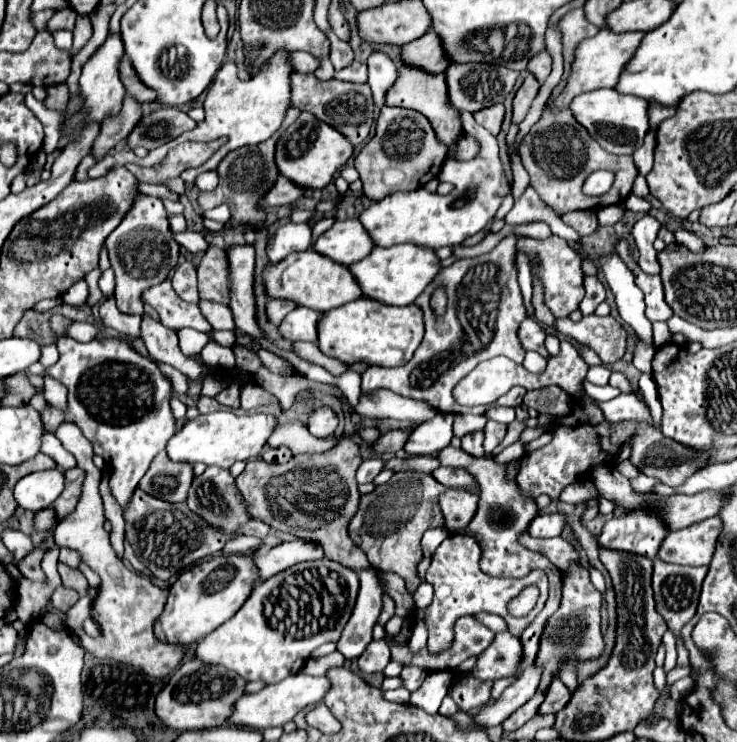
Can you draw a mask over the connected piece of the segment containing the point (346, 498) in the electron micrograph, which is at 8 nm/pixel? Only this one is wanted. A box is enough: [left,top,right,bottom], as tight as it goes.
[235,439,369,571]

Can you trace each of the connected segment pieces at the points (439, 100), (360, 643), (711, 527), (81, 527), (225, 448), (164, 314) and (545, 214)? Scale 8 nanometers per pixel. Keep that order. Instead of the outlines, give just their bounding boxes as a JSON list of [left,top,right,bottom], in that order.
[[385,63,465,159],[337,569,383,659],[659,517,721,565],[53,423,189,679],[167,411,277,469],[143,279,211,333],[505,187,581,241]]

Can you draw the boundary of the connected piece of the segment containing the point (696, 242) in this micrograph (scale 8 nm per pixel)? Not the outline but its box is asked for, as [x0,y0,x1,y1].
[675,229,705,251]

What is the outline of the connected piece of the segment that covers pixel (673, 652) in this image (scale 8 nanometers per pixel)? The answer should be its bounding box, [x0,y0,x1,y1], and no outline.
[663,629,677,671]

